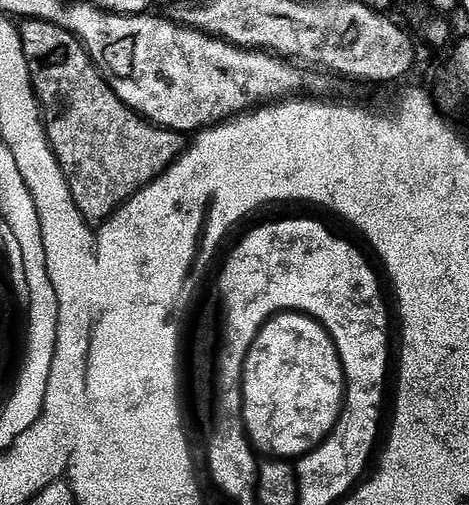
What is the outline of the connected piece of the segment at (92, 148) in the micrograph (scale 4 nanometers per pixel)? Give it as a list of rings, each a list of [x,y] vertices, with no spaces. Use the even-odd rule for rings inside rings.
[[[39,20],[19,22],[18,28],[28,71],[32,75],[32,88],[36,91],[36,100],[42,114],[44,132],[48,135],[48,144],[52,146],[52,153],[60,170],[64,172],[80,214],[89,223],[103,223],[116,212],[116,197],[130,198],[148,186],[144,181],[144,141],[148,141],[152,149],[156,149],[156,145],[160,145],[160,149],[168,149],[168,157],[176,157],[176,145],[186,145],[186,141],[181,134],[153,125],[135,113],[129,105],[122,103],[76,34],[67,32],[55,20]]]

